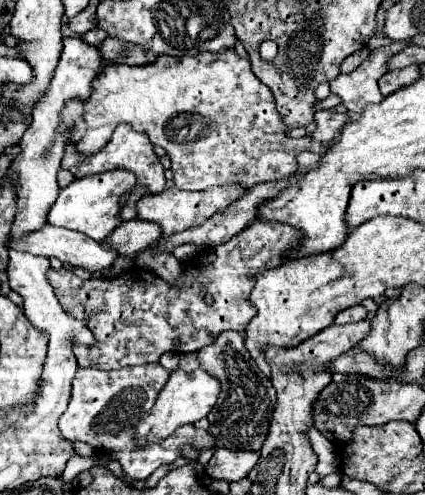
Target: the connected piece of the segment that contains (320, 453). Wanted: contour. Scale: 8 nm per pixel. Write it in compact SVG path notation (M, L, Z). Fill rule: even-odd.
M309 426L307 438L309 438L311 446L313 446L313 452L319 458L315 472L319 476L327 476L327 474L335 472L339 468L339 462L337 462L337 450L335 450L333 442L327 440L323 434L319 434L319 430L315 426Z

